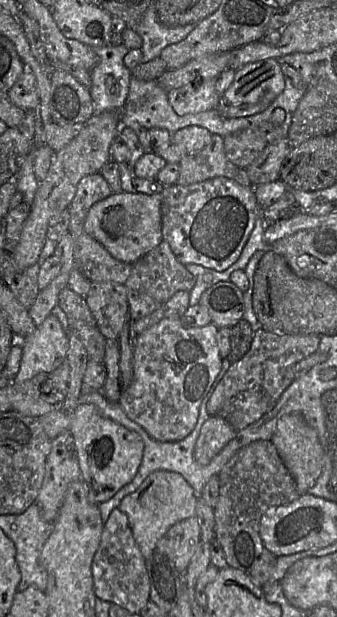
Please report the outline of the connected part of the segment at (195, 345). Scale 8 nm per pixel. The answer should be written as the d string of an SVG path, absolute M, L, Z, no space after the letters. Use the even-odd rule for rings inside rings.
M168 317L163 318L158 323L137 336L134 350L133 381L130 386L121 393L118 403L126 415L135 423L140 425L153 439L159 442L178 442L185 439L196 426L202 400L208 393L212 383L220 372L222 365L222 358L219 355L219 348L217 345L217 331L218 328L213 323L203 327L187 328L182 324L181 317Z

